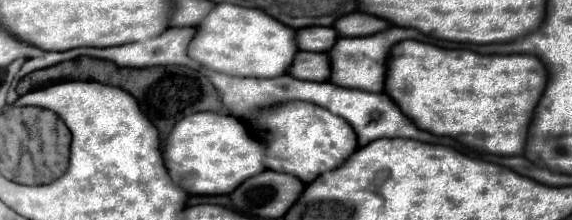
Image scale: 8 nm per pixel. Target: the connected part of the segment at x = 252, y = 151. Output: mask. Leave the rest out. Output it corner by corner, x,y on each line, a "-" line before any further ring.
193,113
183,117
169,133
163,161
171,179
189,195
229,195
245,179
265,171
265,145
247,135
245,125
233,115

